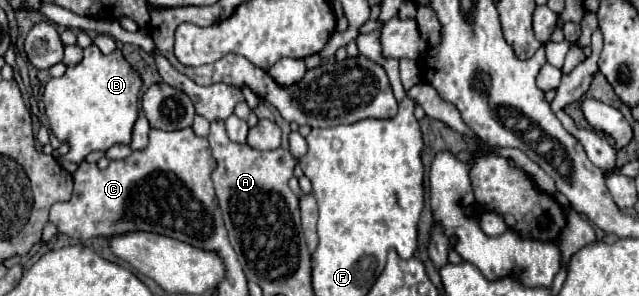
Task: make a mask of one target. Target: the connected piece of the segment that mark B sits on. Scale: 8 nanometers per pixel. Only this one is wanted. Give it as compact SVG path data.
M96 45L84 49L84 59L76 67L68 67L58 79L50 79L44 91L44 109L52 135L70 145L70 151L58 162L71 174L92 151L106 151L112 145L128 145L132 127L138 119L138 93L142 87L140 75L128 65L120 49L102 55Z

